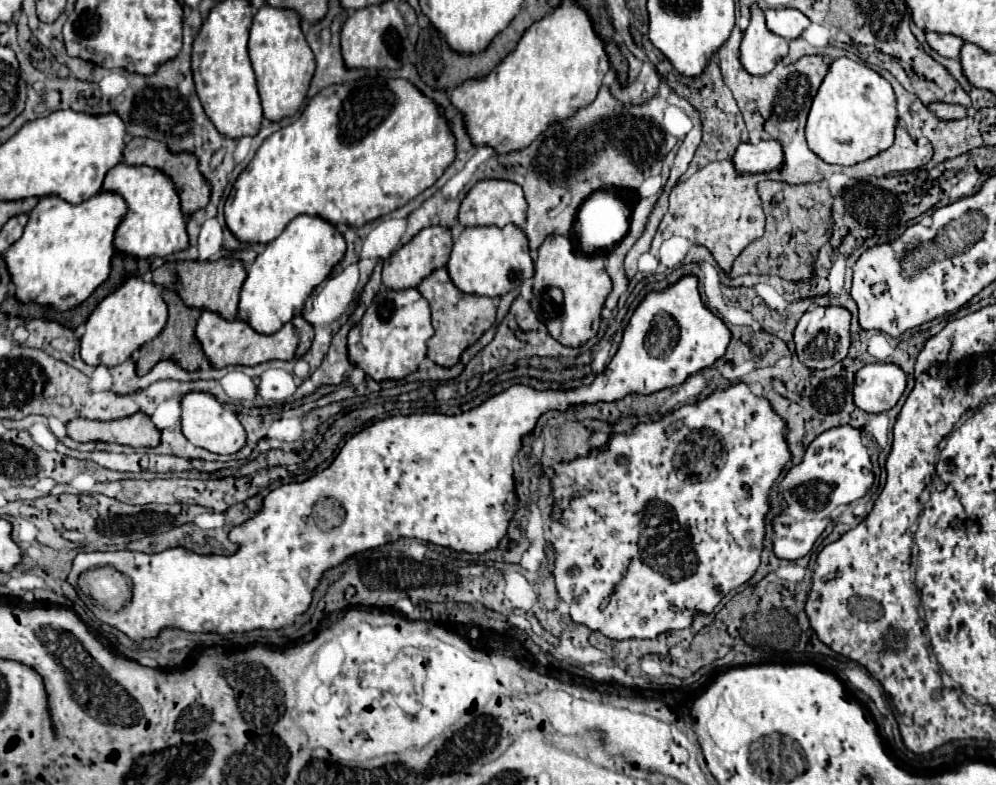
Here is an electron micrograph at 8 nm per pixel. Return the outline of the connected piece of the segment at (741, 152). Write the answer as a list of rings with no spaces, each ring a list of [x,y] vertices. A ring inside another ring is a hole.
[[[774,140],[758,142],[756,146],[744,142],[736,148],[732,164],[738,174],[766,174],[782,164],[782,146]]]

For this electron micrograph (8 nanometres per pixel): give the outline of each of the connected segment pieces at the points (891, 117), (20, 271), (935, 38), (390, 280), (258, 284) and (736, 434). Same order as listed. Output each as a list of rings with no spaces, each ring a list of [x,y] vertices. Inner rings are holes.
[[[838,58],[830,64],[820,90],[814,96],[806,124],[806,142],[824,162],[852,166],[890,148],[896,122],[896,96],[890,82],[862,62]]]
[[[98,192],[80,204],[70,204],[60,196],[44,196],[30,212],[24,234],[4,258],[16,284],[20,302],[50,304],[68,310],[82,304],[112,272],[114,232],[128,214],[128,204],[118,192]]]
[[[926,32],[928,44],[942,56],[946,58],[956,58],[960,56],[960,50],[964,46],[964,40],[954,34],[938,34],[938,32]]]
[[[428,226],[424,230],[420,230],[408,244],[404,244],[400,250],[396,250],[382,266],[382,282],[384,286],[392,288],[392,290],[404,290],[410,286],[418,286],[418,282],[422,278],[426,278],[426,274],[430,274],[432,270],[444,266],[448,262],[448,256],[452,252],[452,232],[446,226]]]
[[[296,216],[250,266],[240,294],[238,318],[250,322],[250,326],[254,326],[260,334],[278,332],[286,322],[302,312],[302,304],[310,292],[330,276],[334,266],[344,260],[344,254],[346,240],[338,234],[334,224],[320,216]]]
[[[730,384],[726,390],[714,390],[704,400],[680,406],[678,410],[672,410],[670,414],[662,416],[660,420],[640,422],[628,432],[610,434],[608,442],[604,444],[604,448],[592,450],[584,458],[574,458],[570,462],[558,462],[554,466],[554,474],[568,474],[574,480],[572,500],[574,498],[582,498],[584,506],[590,506],[590,510],[582,508],[582,512],[576,514],[576,520],[572,520],[572,522],[558,520],[558,522],[552,522],[552,526],[550,526],[550,530],[552,530],[550,544],[554,548],[556,590],[558,590],[560,600],[564,600],[570,606],[570,618],[576,624],[584,624],[590,630],[596,630],[596,632],[604,634],[606,638],[612,638],[612,640],[630,640],[630,638],[650,638],[652,640],[652,638],[658,638],[660,634],[670,632],[670,630],[690,628],[692,620],[694,620],[694,616],[698,612],[710,614],[716,608],[716,604],[732,588],[738,588],[738,586],[746,584],[756,574],[756,570],[760,566],[760,552],[764,548],[764,536],[766,536],[764,518],[766,518],[766,514],[770,510],[770,490],[772,490],[776,478],[780,476],[782,468],[792,458],[786,434],[788,434],[786,420],[782,416],[774,414],[774,410],[770,408],[770,400],[768,398],[754,396],[750,392],[748,384]],[[704,458],[710,458],[708,460],[710,468],[700,468],[700,460],[704,460]],[[640,538],[646,538],[646,564],[640,558],[640,546],[638,546]]]

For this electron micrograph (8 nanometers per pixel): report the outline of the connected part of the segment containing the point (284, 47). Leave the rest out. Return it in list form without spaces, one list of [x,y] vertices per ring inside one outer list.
[[[270,4],[258,8],[250,28],[248,52],[252,68],[256,72],[264,116],[268,120],[282,120],[286,116],[292,116],[304,102],[308,84],[316,70],[314,54],[306,42],[306,36],[302,34],[298,12],[290,8],[276,8]]]

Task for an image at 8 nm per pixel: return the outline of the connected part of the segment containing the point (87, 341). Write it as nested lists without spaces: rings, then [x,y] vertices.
[[[140,276],[124,282],[116,292],[106,296],[86,322],[86,332],[80,340],[80,356],[90,366],[118,366],[128,360],[142,344],[156,338],[166,324],[168,308],[154,282],[144,282]]]

